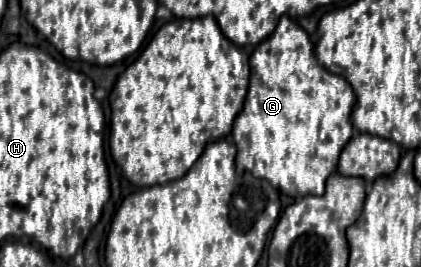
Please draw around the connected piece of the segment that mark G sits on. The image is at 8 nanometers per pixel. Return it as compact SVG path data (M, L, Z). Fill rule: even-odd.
M282 16L274 34L258 44L250 56L250 88L246 94L246 104L232 128L232 140L238 148L238 170L268 180L274 188L282 190L290 198L304 198L306 194L322 196L326 178L338 170L342 148L354 138L354 90L346 78L328 72L316 62L314 46L308 34L294 20Z

